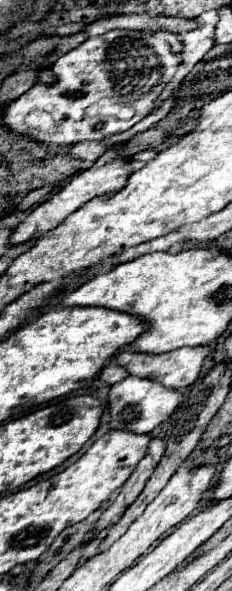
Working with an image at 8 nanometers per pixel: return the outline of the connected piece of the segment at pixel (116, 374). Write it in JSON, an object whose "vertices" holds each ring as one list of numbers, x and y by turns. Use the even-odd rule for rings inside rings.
{"vertices":[[112,361,108,367,104,367,104,371,100,373,100,379,102,381,106,381,106,383,110,383,110,385,114,385,114,383,118,383,120,379,126,379,128,377,128,371,124,371,124,369,120,369,118,365,116,365,116,361]]}

